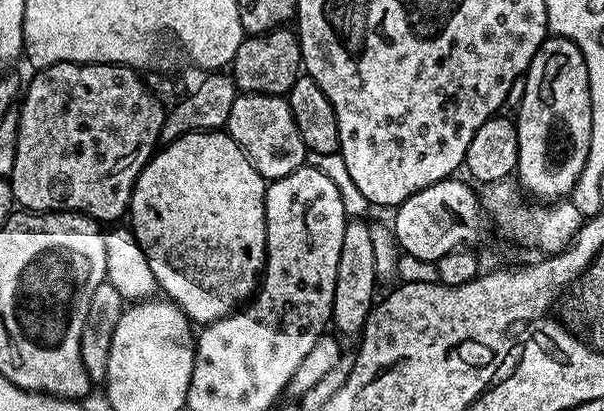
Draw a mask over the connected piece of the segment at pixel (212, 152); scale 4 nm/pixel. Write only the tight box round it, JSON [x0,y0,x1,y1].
[130,130,266,325]

